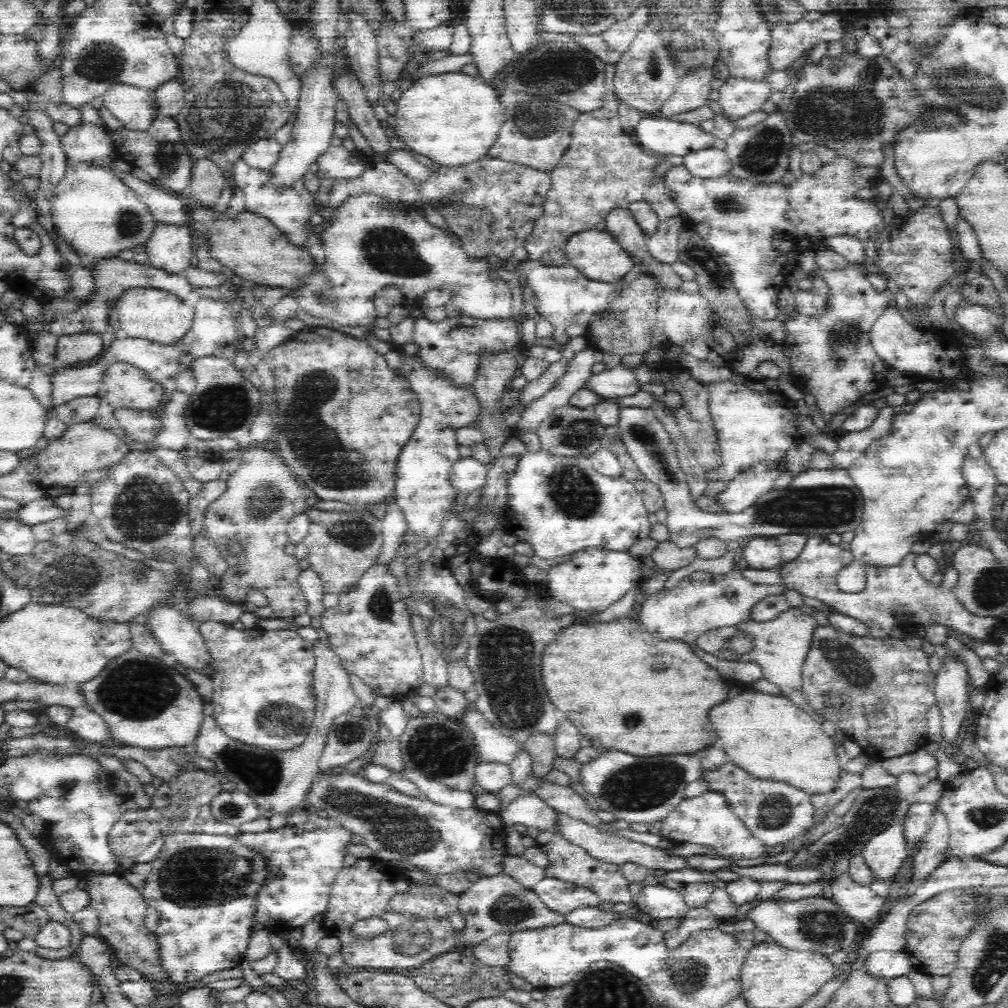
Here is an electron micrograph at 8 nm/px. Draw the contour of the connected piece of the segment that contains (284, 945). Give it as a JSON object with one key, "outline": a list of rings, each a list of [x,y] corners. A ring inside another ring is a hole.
{"outline":[[[270,932],[270,944],[272,944],[272,948],[274,948],[276,956],[278,956],[278,962],[276,962],[278,966],[274,970],[276,976],[284,978],[286,982],[292,980],[294,984],[298,984],[298,980],[302,980],[302,978],[308,976],[304,962],[296,960],[296,956],[292,954],[292,948],[290,948],[292,942],[284,942],[278,934]]]}

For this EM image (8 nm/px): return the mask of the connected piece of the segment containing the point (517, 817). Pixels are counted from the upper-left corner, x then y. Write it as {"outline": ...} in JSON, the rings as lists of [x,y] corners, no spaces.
{"outline":[[[526,794],[510,802],[510,806],[500,814],[504,826],[510,830],[514,824],[524,824],[528,828],[536,828],[538,832],[552,830],[560,834],[558,830],[558,816],[542,798],[534,794]]]}

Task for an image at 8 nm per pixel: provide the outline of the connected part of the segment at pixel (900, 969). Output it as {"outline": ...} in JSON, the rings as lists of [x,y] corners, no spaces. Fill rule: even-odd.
{"outline":[[[878,950],[868,956],[864,970],[866,970],[866,974],[870,974],[874,978],[892,980],[892,978],[908,976],[912,972],[912,960],[906,950],[902,950],[902,952]]]}

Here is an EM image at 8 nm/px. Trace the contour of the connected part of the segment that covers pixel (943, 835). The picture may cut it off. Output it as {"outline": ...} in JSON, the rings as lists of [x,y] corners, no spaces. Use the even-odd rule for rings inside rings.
{"outline":[[[934,806],[934,818],[930,824],[930,830],[926,830],[926,836],[918,844],[914,856],[912,856],[912,876],[910,876],[910,888],[908,894],[914,894],[914,890],[938,868],[942,866],[948,856],[948,842],[950,842],[950,826],[946,816],[938,806]]]}

